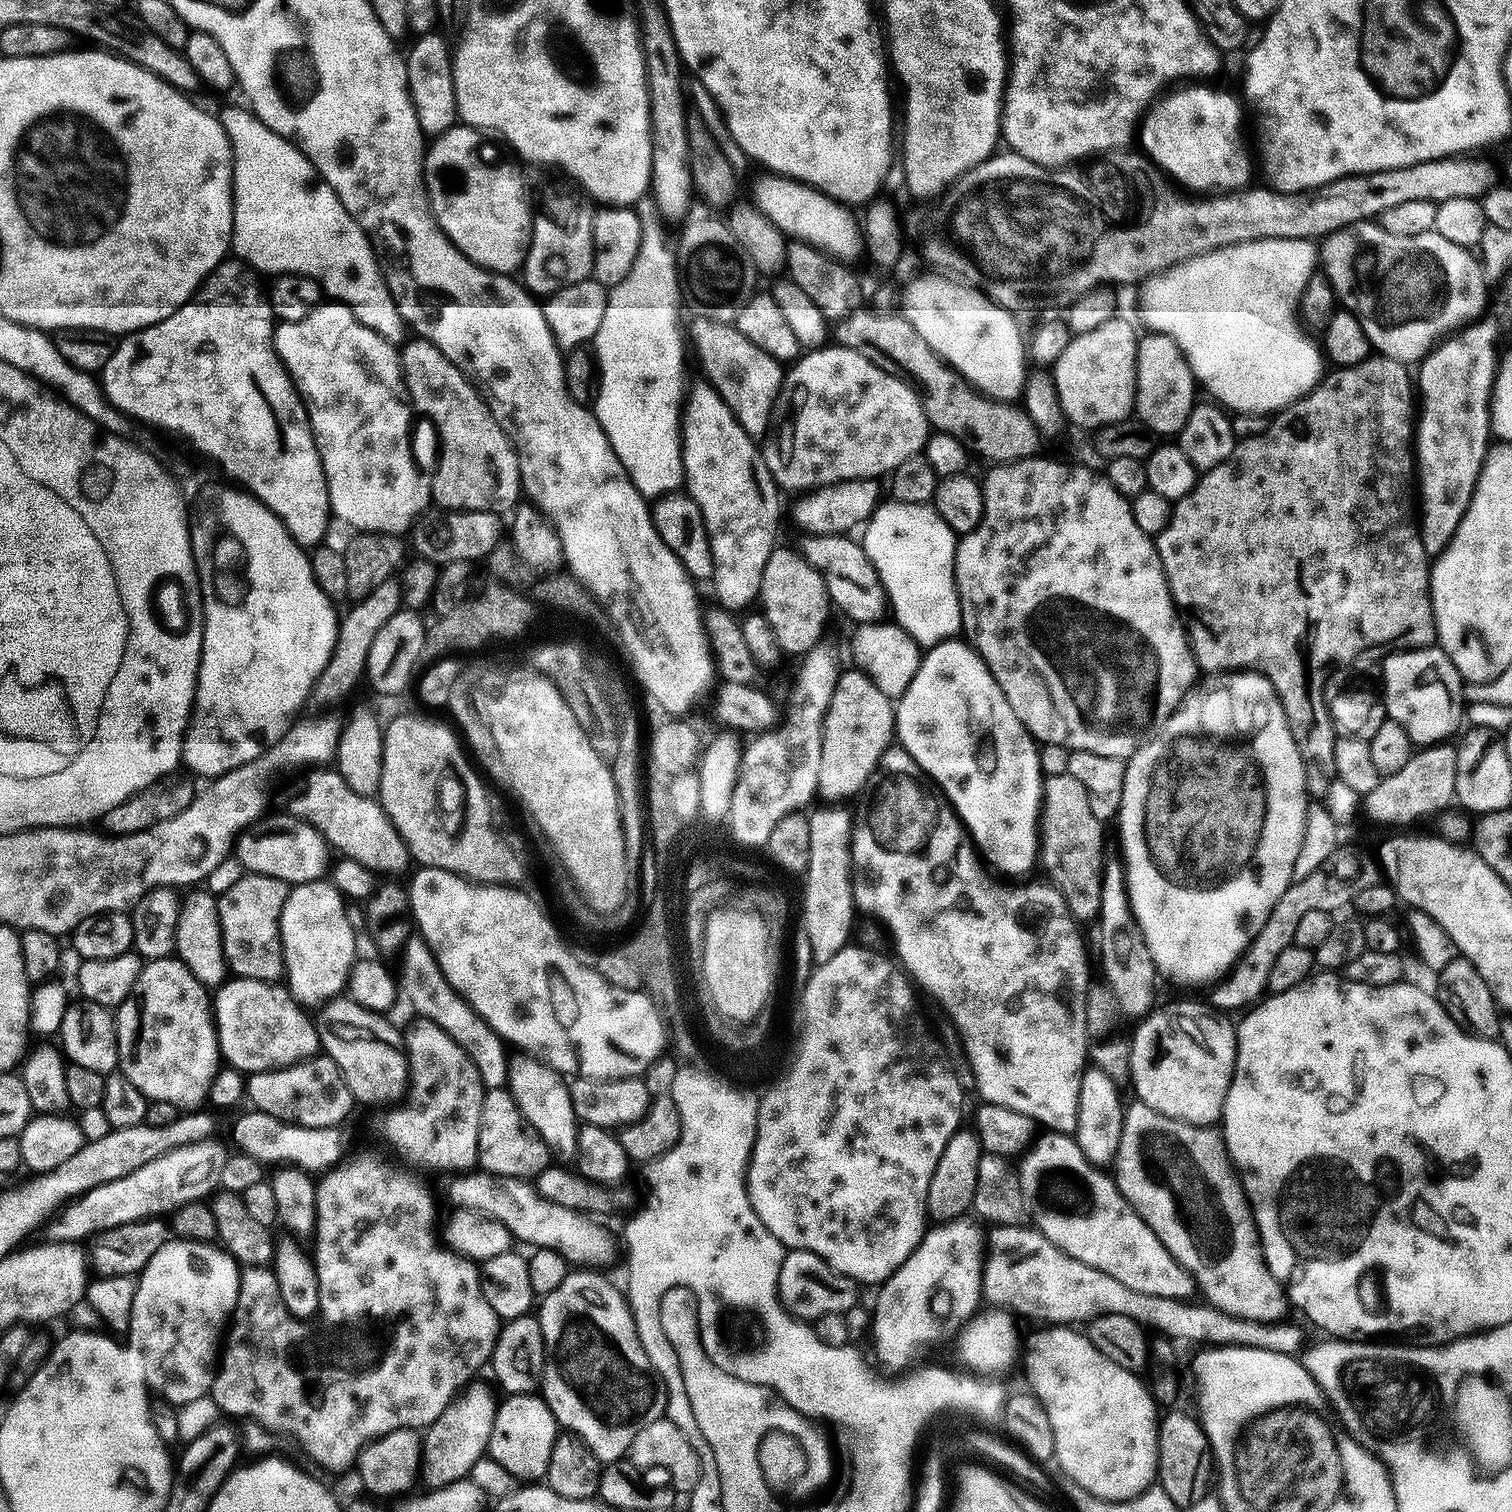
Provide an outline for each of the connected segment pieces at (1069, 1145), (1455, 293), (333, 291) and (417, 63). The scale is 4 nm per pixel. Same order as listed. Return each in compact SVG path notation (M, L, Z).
M1051 1130L1043 1134L1045 1136L1037 1135L1032 1140L1030 1147L1018 1160L1022 1194L1028 1203L1028 1215L1036 1231L1042 1233L1060 1252L1065 1252L1070 1258L1086 1266L1110 1274L1110 1278L1118 1278L1122 1286L1138 1294L1191 1301L1195 1297L1192 1295L1197 1295L1198 1292L1196 1280L1172 1257L1170 1250L1162 1246L1158 1234L1150 1230L1146 1221L1120 1193L1115 1179L1109 1173L1107 1176L1103 1167L1088 1161L1071 1135Z
M1379 222L1351 224L1323 237L1322 243L1318 248L1318 264L1324 276L1330 282L1333 297L1338 301L1339 307L1343 311L1354 314L1354 318L1358 318L1358 322L1366 334L1369 345L1379 355L1401 360L1402 363L1407 365L1423 360L1432 351L1437 341L1447 337L1449 334L1455 333L1457 330L1465 327L1469 322L1475 321L1483 313L1480 311L1483 310L1484 303L1488 300L1489 281L1484 275L1484 270L1479 259L1469 249L1458 246L1454 242L1449 242L1446 238L1442 238L1442 234L1438 234L1434 230L1426 234L1417 234L1415 238L1401 238L1395 236L1395 234L1390 234Z
M247 107L244 108L224 108L218 112L220 125L226 130L228 141L232 147L232 247L235 259L244 261L249 268L257 273L272 272L271 274L279 274L282 272L297 272L303 276L314 278L320 283L323 295L331 298L333 301L346 304L351 308L352 313L356 315L356 320L362 322L367 328L372 328L382 338L386 338L386 342L399 345L405 339L406 325L402 314L398 310L398 306L394 302L394 298L390 294L388 284L384 280L384 271L380 268L380 262L376 259L376 250L368 241L368 235L358 226L358 222L354 222L354 218L350 218L350 214L346 210L346 206L342 206L342 202L338 198L338 194L334 194L334 190L330 190L330 186L317 174L316 168L311 164L304 153L300 151L297 145L292 144L286 138L282 138L278 134L274 134L274 130L266 127L262 121L252 115Z
M433 30L415 37L412 49L406 52L404 65L408 79L408 93L414 106L414 114L418 118L418 126L425 137L435 138L446 130L457 127L456 95L454 94L454 78L452 77L452 57L450 44Z

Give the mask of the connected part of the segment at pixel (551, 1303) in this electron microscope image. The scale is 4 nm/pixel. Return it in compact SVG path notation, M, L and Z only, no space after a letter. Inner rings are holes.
M569 1271L562 1286L550 1290L550 1294L539 1301L538 1319L544 1339L544 1401L550 1406L557 1425L565 1433L577 1436L599 1458L601 1465L605 1465L625 1459L638 1430L665 1415L668 1390L638 1338L625 1293L596 1272L599 1271Z

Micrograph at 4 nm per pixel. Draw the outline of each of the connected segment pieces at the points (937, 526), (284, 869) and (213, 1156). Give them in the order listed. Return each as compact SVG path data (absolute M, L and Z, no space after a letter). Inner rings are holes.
M881 503L863 532L864 552L880 576L890 612L896 615L893 616L895 623L905 628L921 646L940 644L955 637L962 628L960 595L956 593L954 574L958 537L942 522L935 507L932 504Z
M265 815L235 837L234 857L245 873L257 872L270 878L282 878L289 886L324 880L329 869L330 849L317 828L296 816Z
M206 1139L175 1148L154 1158L154 1162L146 1162L146 1166L138 1166L138 1170L134 1170L134 1174L126 1174L126 1178L106 1182L82 1193L63 1205L55 1218L47 1221L47 1239L52 1242L84 1242L84 1239L87 1241L116 1226L135 1220L164 1218L187 1204L207 1201L220 1188L220 1171L226 1155L226 1149L213 1142Z

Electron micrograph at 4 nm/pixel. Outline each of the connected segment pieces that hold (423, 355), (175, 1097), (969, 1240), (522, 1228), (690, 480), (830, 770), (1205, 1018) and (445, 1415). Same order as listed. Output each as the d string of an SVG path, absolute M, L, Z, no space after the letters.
M412 338L403 345L400 352L400 368L404 371L404 387L408 390L409 401L417 413L432 419L436 432L440 435L440 461L436 464L436 473L431 473L433 505L454 512L495 512L507 513L515 509L522 496L520 487L520 463L511 440L498 426L494 414L488 408L488 402L478 391L475 384L461 372L460 367L450 362L434 346L423 338Z
M178 958L150 960L138 974L132 995L115 1009L114 1015L116 1049L120 1055L118 1068L123 1076L130 1078L149 1100L174 1102L174 1106L181 1110L199 1109L207 1101L210 1082L222 1064L209 989L200 984Z
M968 1218L959 1220L949 1220L946 1223L932 1226L925 1231L924 1237L920 1240L920 1245L898 1266L896 1273L890 1279L879 1285L876 1296L876 1309L872 1312L872 1344L876 1347L876 1360L880 1364L885 1364L888 1368L908 1368L924 1352L924 1344L944 1344L948 1339L955 1337L960 1329L976 1315L982 1304L982 1281L984 1279L984 1262L982 1259L982 1232L979 1232Z
M468 1170L463 1174L453 1176L456 1177L448 1184L448 1196L456 1203L457 1209L474 1212L481 1218L502 1222L502 1226L506 1226L509 1237L513 1241L521 1240L522 1243L529 1244L529 1249L549 1248L562 1254L562 1258L566 1258L569 1265L572 1266L600 1266L596 1264L604 1263L612 1252L611 1234L600 1225L595 1224L591 1220L593 1219L591 1215L575 1212L572 1208L558 1206L554 1202L542 1198L531 1183L505 1176L495 1176L483 1170Z
M707 382L691 385L688 399L682 410L682 435L680 438L680 457L684 463L684 484L687 495L702 510L702 518L706 526L706 534L712 551L714 570L711 583L716 584L716 596L725 609L737 610L760 594L762 586L762 570L766 570L766 562L770 554L776 551L776 531L780 528L780 496L781 489L776 486L776 479L767 469L763 454L757 441L734 418L730 406L715 388Z
M841 671L837 675L834 694L822 725L818 794L828 802L842 802L869 783L879 767L882 754L893 743L896 730L894 701L882 694L864 672L851 671Z
M1184 1000L1181 1004L1157 1007L1143 1017L1132 1036L1132 1048L1127 1049L1128 1075L1130 1085L1136 1091L1135 1099L1150 1106L1150 1110L1158 1110L1158 1114L1166 1118L1174 1118L1187 1124L1212 1126L1224 1115L1226 1094L1230 1090L1232 1072L1236 1068L1237 1025L1231 1024L1224 1017L1227 1015L1221 1014L1207 1003L1204 1004L1199 1004L1196 1000Z
M469 1383L423 1433L419 1479L424 1480L425 1489L442 1488L465 1479L471 1473L474 1462L482 1459L488 1451L498 1400L492 1397L486 1385L476 1383Z

